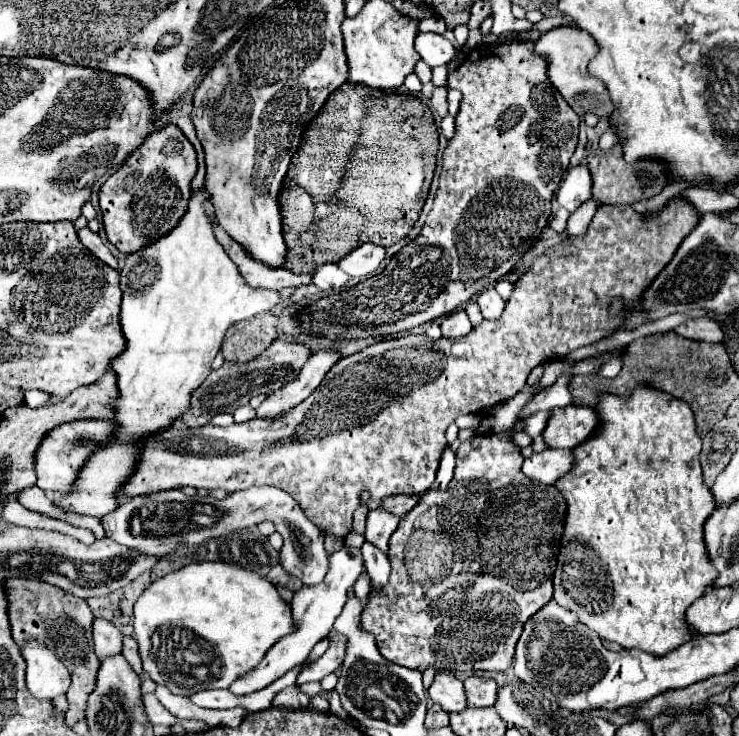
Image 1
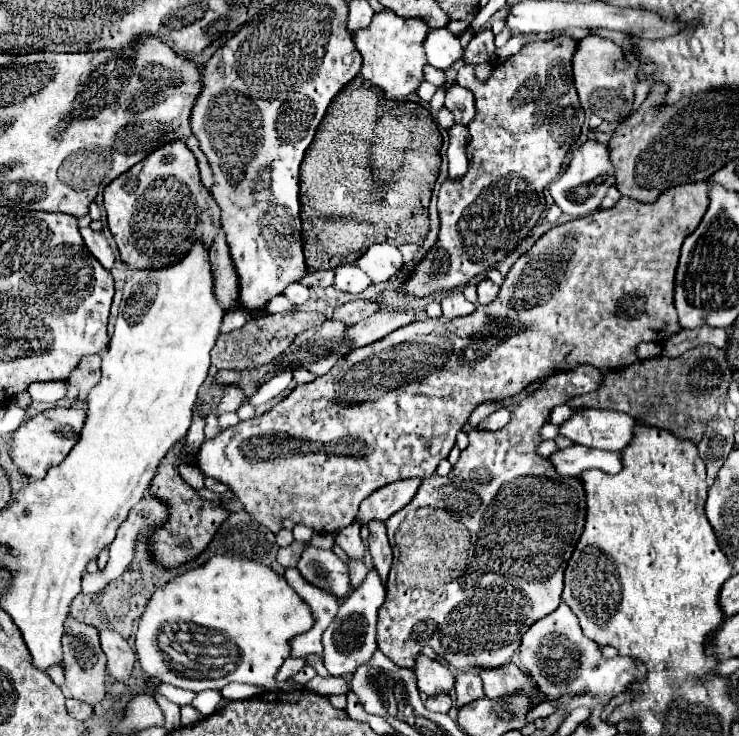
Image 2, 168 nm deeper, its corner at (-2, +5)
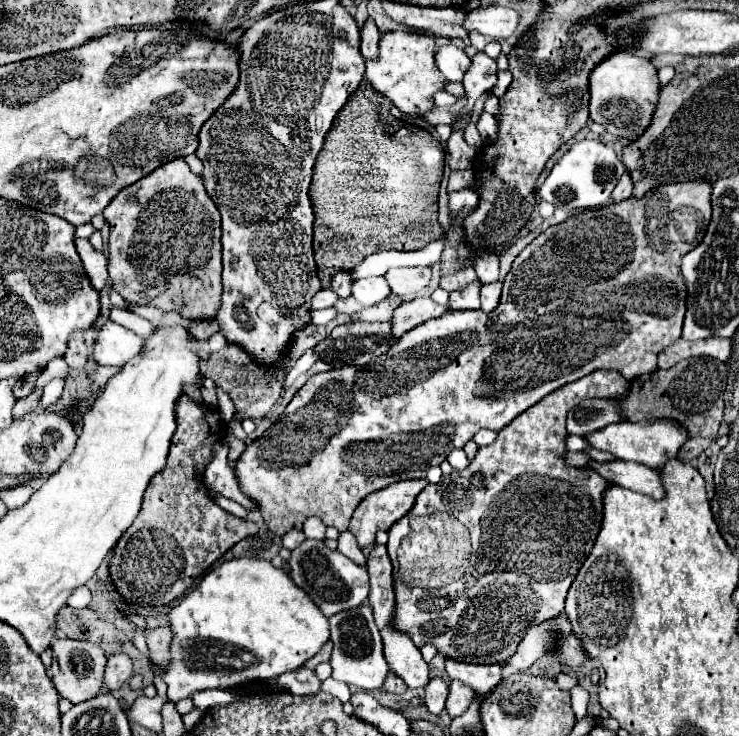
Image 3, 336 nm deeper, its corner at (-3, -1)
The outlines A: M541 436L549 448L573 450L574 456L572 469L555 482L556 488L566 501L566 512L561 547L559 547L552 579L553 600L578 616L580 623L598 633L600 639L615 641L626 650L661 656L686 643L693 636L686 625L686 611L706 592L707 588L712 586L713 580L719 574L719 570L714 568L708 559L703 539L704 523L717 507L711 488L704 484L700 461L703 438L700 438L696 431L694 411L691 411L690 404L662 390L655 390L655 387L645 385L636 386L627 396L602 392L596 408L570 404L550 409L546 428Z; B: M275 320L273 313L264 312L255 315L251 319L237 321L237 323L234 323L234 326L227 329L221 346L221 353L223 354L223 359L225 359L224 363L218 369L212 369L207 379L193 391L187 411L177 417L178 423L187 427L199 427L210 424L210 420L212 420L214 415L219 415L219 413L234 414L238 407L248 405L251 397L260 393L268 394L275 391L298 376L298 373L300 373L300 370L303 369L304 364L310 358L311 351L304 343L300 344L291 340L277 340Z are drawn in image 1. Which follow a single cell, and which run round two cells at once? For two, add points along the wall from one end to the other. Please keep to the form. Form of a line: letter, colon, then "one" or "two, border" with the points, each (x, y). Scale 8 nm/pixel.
A: two, border (595, 408), (594, 410), (598, 418), (596, 428), (588, 438), (572, 449)
B: two, border (276, 340), (246, 362), (225, 361)

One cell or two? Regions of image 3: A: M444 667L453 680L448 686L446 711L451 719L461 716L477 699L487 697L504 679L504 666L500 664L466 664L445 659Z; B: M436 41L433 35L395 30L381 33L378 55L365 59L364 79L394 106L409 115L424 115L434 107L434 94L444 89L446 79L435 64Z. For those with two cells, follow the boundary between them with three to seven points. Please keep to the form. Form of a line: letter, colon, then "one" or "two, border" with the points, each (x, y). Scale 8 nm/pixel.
A: two, border (453, 680), (458, 679), (466, 683), (478, 694)
B: one

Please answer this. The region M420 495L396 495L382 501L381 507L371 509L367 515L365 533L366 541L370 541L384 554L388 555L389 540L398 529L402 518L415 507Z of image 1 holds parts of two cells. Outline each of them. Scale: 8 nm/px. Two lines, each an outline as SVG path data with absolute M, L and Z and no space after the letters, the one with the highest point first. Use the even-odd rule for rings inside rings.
M396 495L394 497L388 497L382 501L383 509L390 511L393 515L400 515L404 517L406 513L415 507L419 501L420 495Z
M382 506L371 509L367 515L366 529L363 533L366 537L365 540L370 541L380 551L388 555L390 537L398 529L402 518L400 515L391 514Z

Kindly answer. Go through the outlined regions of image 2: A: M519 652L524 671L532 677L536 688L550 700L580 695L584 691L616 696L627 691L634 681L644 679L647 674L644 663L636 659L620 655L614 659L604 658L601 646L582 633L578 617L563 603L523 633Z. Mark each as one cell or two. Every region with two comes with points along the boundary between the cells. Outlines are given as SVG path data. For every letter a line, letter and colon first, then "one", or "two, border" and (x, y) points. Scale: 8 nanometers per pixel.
A: one

